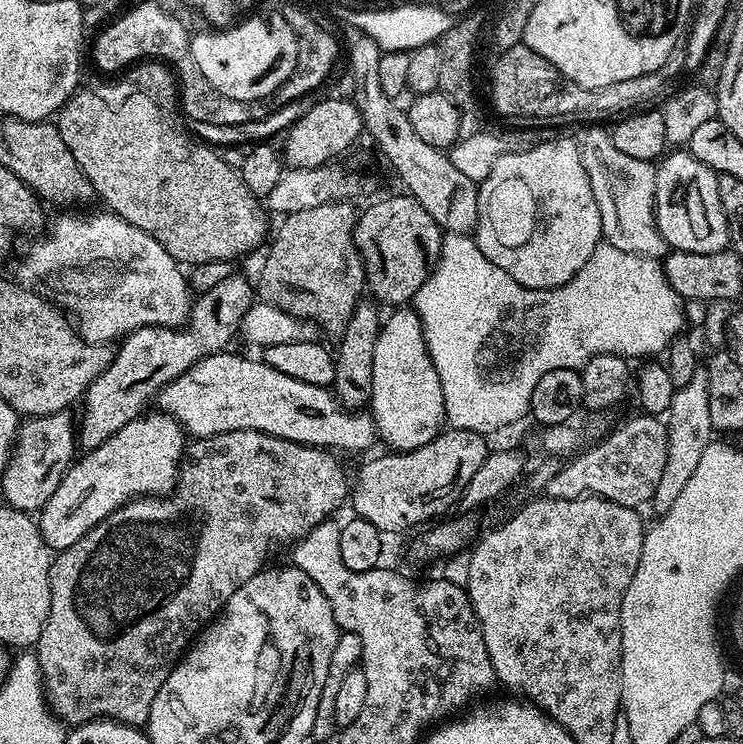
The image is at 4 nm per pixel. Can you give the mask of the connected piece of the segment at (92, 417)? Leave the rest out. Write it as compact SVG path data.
M237 274L230 278L218 282L218 286L210 286L210 290L199 293L195 297L192 313L188 316L187 324L179 328L159 328L150 326L149 328L140 328L137 332L129 332L127 336L119 341L115 349L115 356L106 370L95 378L91 385L84 392L82 405L84 404L84 413L78 416L78 444L81 449L97 448L102 446L126 422L136 420L149 407L148 403L155 401L159 397L162 389L174 378L178 378L190 366L197 364L202 358L212 356L215 352L225 351L228 344L240 332L240 324L246 318L246 314L252 308L254 303L254 284L247 280L243 274Z

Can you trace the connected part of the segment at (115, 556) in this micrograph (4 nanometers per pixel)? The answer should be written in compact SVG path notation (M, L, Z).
M234 430L223 432L217 436L196 438L187 445L186 455L179 465L176 487L166 496L141 496L130 500L118 510L114 510L94 530L90 530L74 546L63 549L53 559L50 570L50 614L46 618L46 626L34 646L40 663L40 679L44 682L44 695L49 708L65 725L75 726L91 720L116 720L119 724L147 725L150 718L150 706L154 706L154 697L162 690L162 682L180 663L181 656L192 641L216 619L230 602L230 594L242 586L242 582L250 582L254 574L258 574L269 563L268 551L272 544L291 546L297 540L308 536L316 526L324 520L333 519L340 507L345 507L350 496L350 476L335 460L331 451L313 448L310 444L295 444L293 440L283 440L258 430Z

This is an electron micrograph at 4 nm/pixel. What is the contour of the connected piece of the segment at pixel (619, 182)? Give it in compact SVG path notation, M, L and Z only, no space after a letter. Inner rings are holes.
M588 126L583 129L584 137L579 137L578 147L586 178L594 190L594 202L598 202L600 215L600 235L610 246L626 250L626 254L642 254L653 258L663 258L670 249L664 241L660 228L656 225L656 164L642 158L629 158L614 146L612 133L604 126Z

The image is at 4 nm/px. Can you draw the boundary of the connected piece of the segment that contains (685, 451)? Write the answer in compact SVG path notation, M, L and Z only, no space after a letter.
M698 370L686 386L676 389L666 413L668 429L668 449L666 450L666 466L662 470L662 478L658 481L658 490L654 490L650 508L656 514L662 514L674 506L678 494L682 494L686 482L694 475L698 462L702 459L706 446L713 443L714 429L710 422L710 394L708 393L707 371Z

